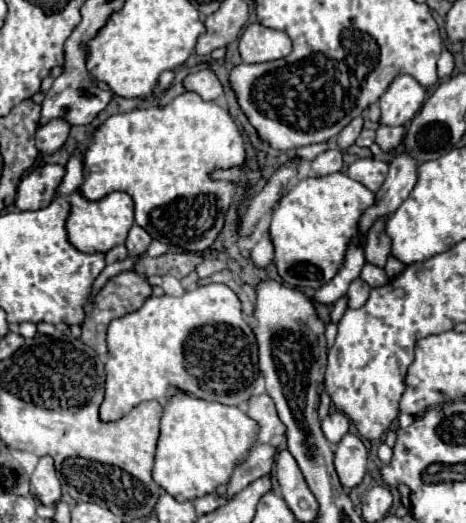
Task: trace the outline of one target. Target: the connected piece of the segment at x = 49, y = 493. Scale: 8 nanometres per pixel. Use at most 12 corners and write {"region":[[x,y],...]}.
{"region":[[41,457],[31,491],[43,505],[61,499],[53,459]]}

